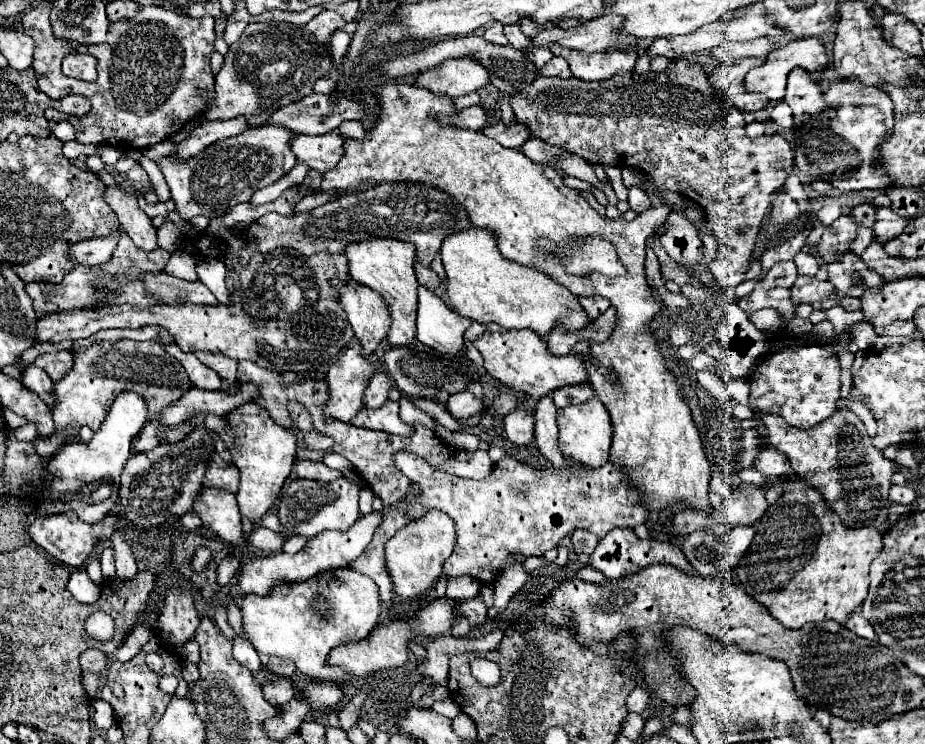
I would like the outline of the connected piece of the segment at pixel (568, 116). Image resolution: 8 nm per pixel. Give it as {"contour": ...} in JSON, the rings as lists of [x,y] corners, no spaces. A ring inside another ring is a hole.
{"contour":[[[679,58],[679,60],[671,60],[669,62],[669,68],[661,74],[657,72],[649,72],[649,74],[637,74],[637,72],[619,72],[615,74],[613,78],[609,80],[603,80],[603,82],[583,82],[579,78],[569,78],[569,80],[563,80],[563,78],[543,78],[539,76],[533,84],[529,84],[523,92],[511,96],[511,106],[513,106],[513,112],[515,112],[515,118],[525,124],[529,128],[529,132],[535,136],[535,138],[541,138],[543,142],[551,144],[551,146],[559,146],[559,148],[565,148],[567,152],[573,152],[581,158],[585,158],[589,164],[611,164],[611,166],[619,166],[619,168],[637,168],[641,170],[643,174],[647,174],[651,178],[651,182],[659,188],[659,190],[671,190],[671,192],[677,192],[681,194],[683,198],[689,198],[693,204],[697,204],[699,208],[703,208],[705,216],[707,216],[707,226],[713,230],[713,234],[717,236],[719,244],[721,244],[721,258],[711,262],[709,264],[709,270],[711,274],[717,278],[719,284],[723,284],[725,288],[735,288],[737,284],[741,284],[745,280],[745,272],[749,270],[749,262],[751,262],[751,250],[755,246],[755,240],[757,240],[757,232],[759,232],[759,224],[765,220],[765,216],[769,214],[769,208],[771,208],[771,196],[779,190],[783,190],[783,184],[785,184],[785,178],[787,174],[793,170],[793,160],[795,160],[795,150],[791,148],[791,144],[775,134],[775,136],[761,136],[761,138],[749,138],[745,134],[745,126],[743,124],[737,124],[735,122],[735,116],[733,112],[739,112],[735,108],[735,104],[731,104],[731,100],[727,100],[719,88],[715,88],[711,82],[709,82],[709,76],[707,72],[695,64],[693,60],[687,60],[687,58]],[[741,228],[745,228],[745,234],[737,234]]]}

